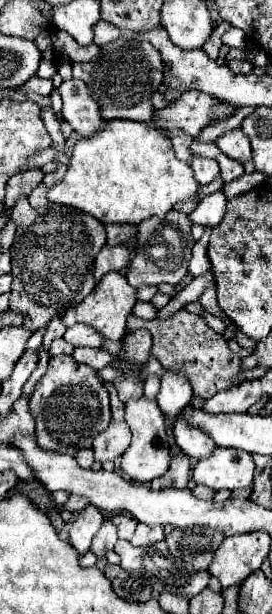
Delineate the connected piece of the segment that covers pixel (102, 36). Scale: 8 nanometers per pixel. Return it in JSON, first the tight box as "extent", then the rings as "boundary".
{"extent":[94,20,114,46],"boundary":[[[100,20],[94,24],[94,44],[104,46],[114,40],[114,26],[106,20]]]}

